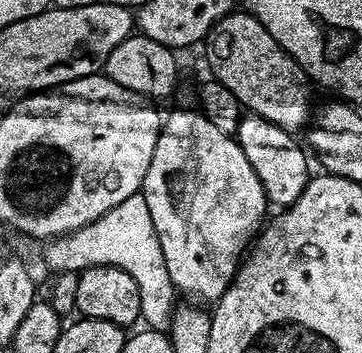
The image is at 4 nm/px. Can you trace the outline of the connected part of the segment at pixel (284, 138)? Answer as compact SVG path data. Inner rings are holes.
M244 114L239 120L237 141L245 153L245 158L249 160L249 165L253 165L253 173L257 173L261 185L267 194L268 204L276 208L286 209L290 207L297 197L305 189L309 172L307 172L307 155L304 144L298 143L296 136L292 132L281 129L260 115Z

